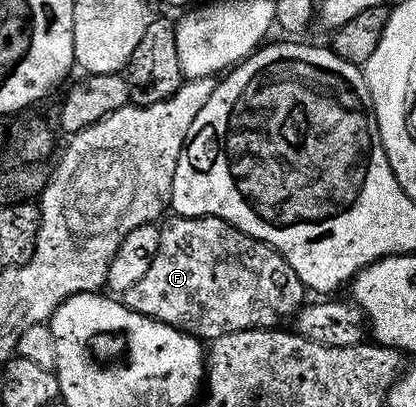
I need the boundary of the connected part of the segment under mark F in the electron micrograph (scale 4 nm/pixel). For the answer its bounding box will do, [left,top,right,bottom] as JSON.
[120,217,308,339]

